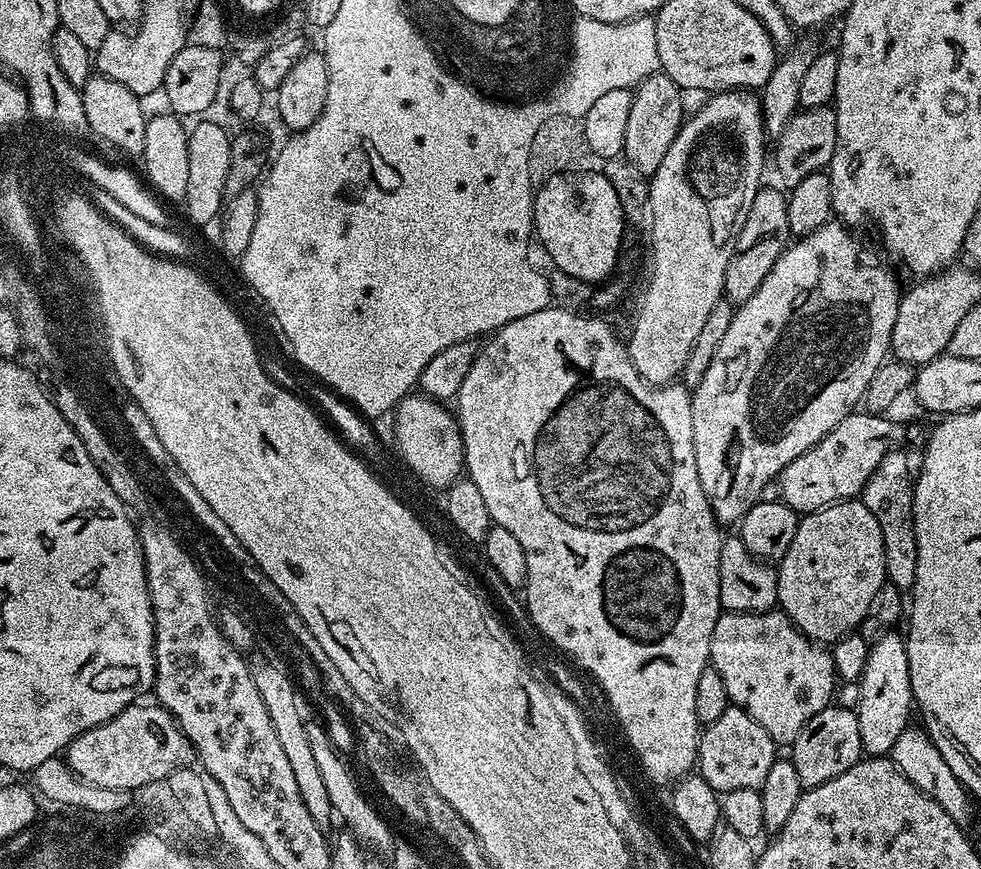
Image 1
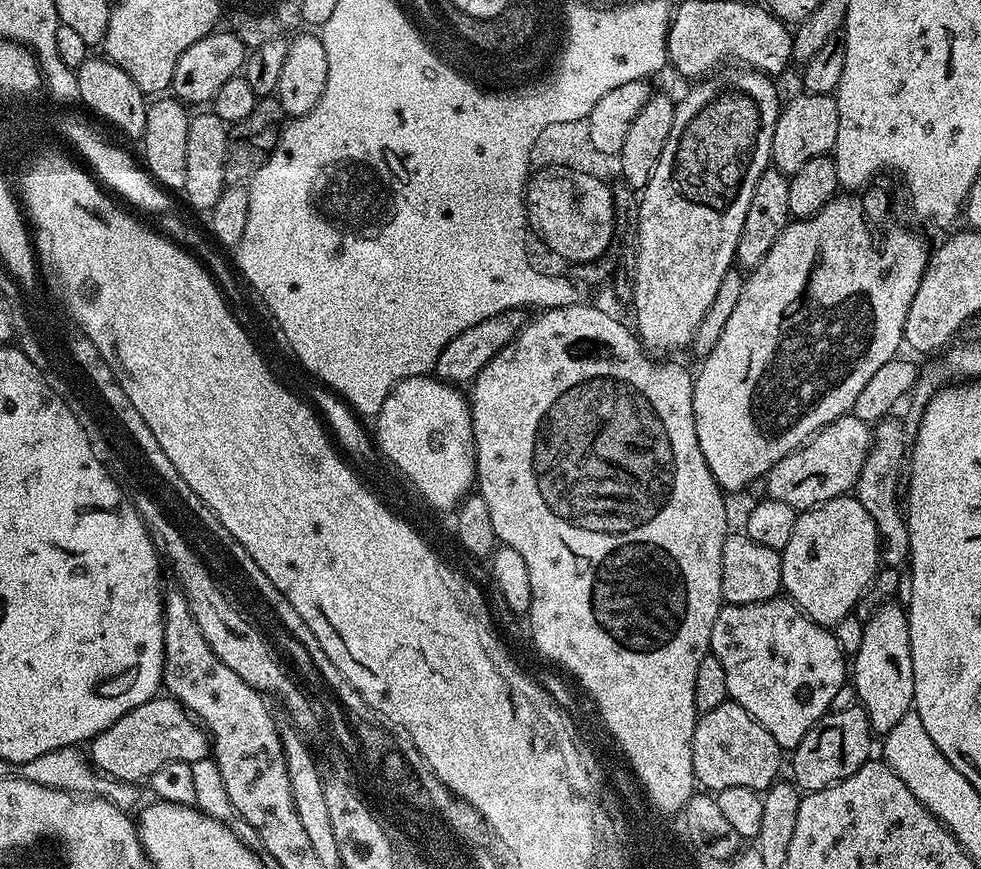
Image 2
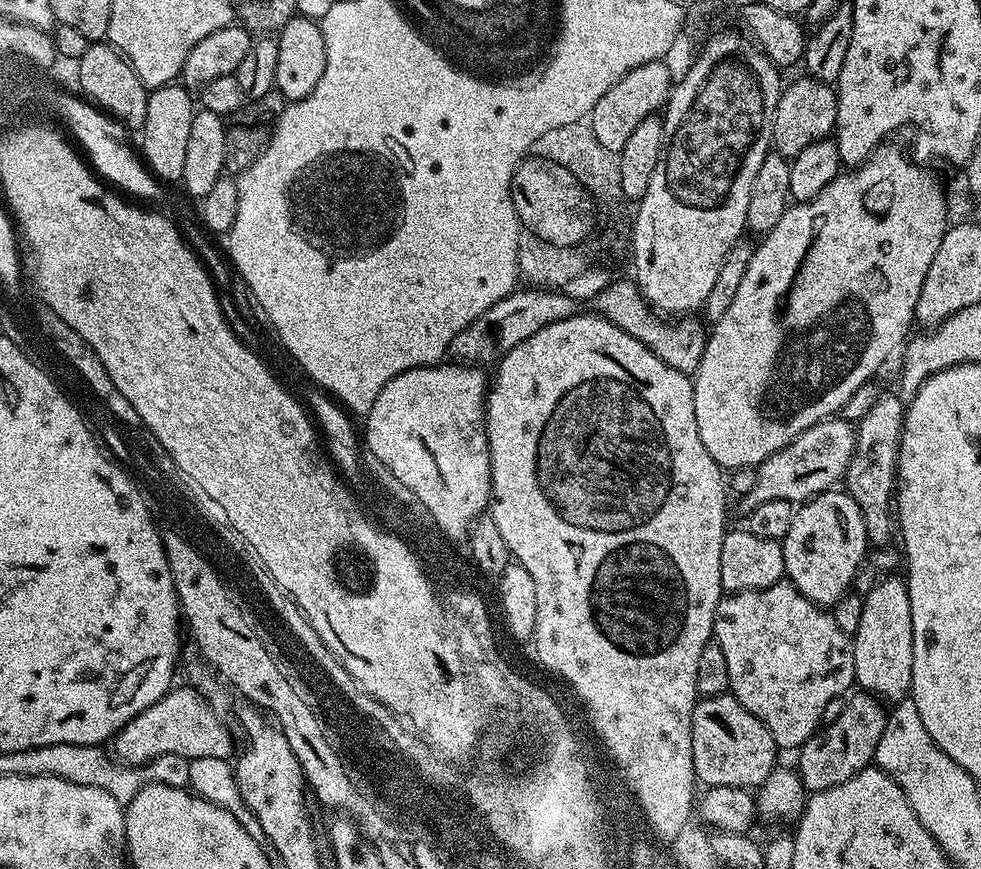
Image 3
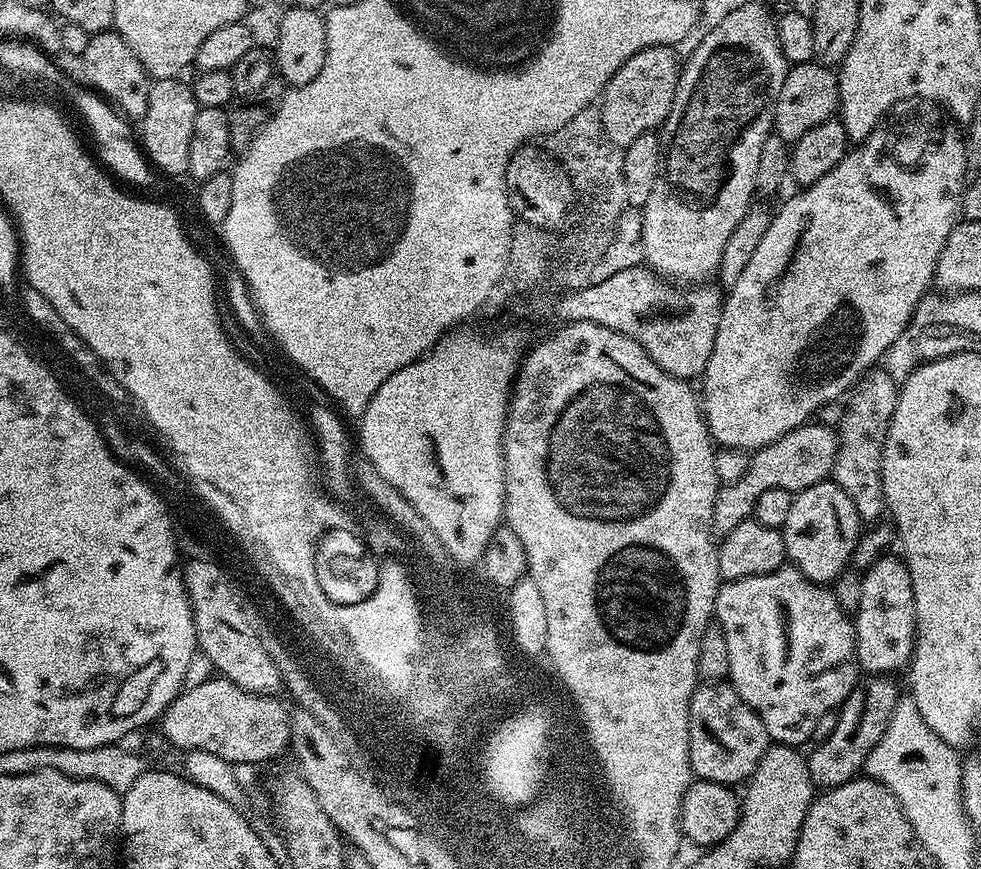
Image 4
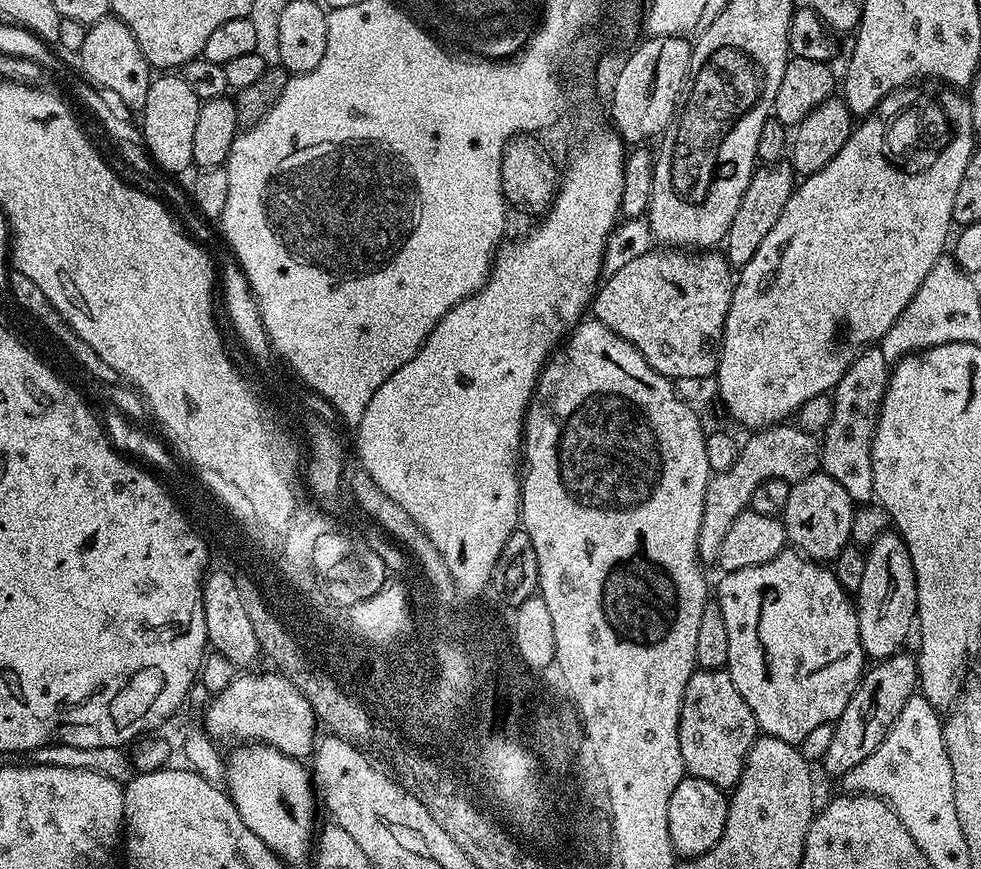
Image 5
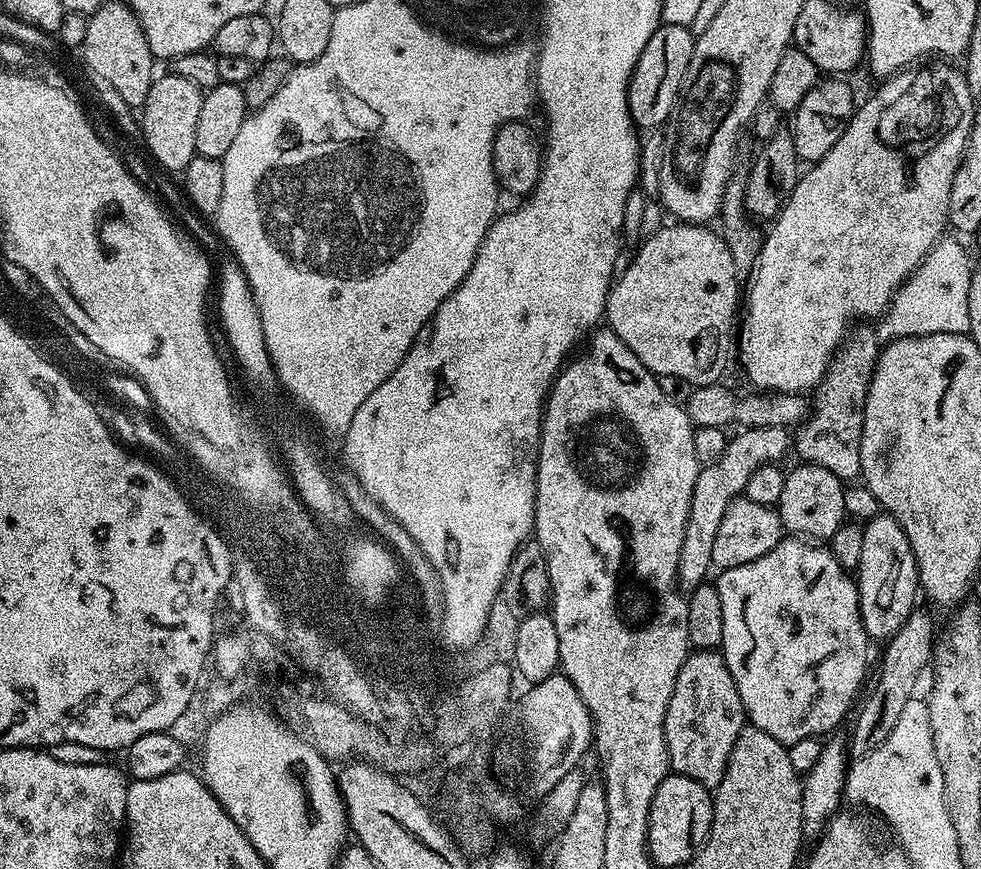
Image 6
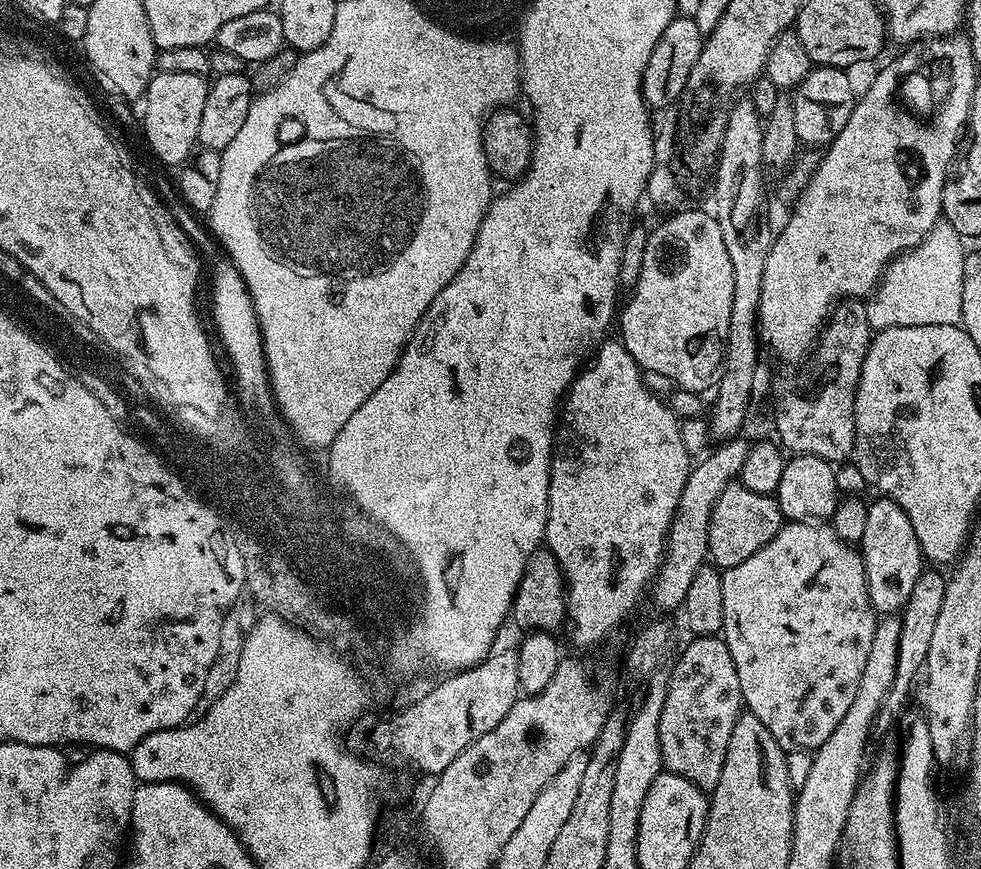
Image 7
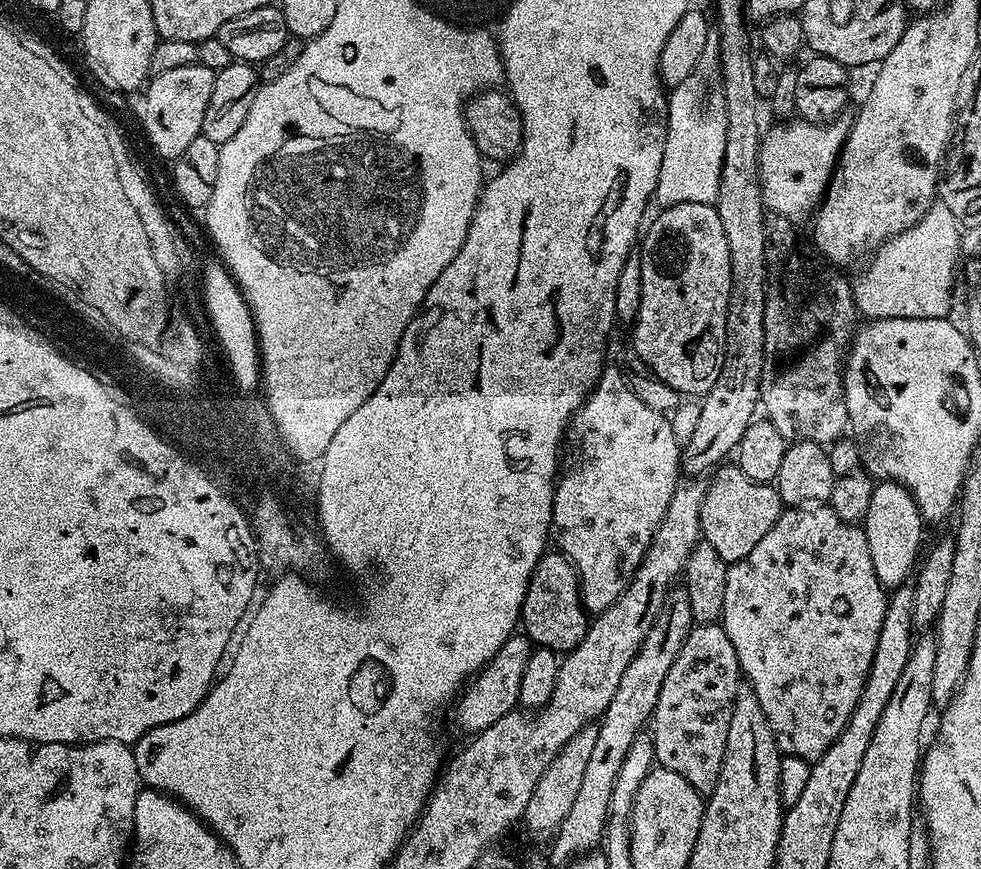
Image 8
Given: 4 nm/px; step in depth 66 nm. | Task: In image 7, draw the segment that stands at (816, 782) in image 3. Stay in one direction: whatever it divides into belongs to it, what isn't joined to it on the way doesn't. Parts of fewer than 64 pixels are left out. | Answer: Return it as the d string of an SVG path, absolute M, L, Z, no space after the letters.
M921 571L918 582L914 582L914 590L910 590L910 598L899 613L902 622L902 634L898 636L898 666L894 670L894 686L890 686L890 690L876 715L874 728L877 733L891 730L892 723L899 718L900 711L903 710L904 703L908 700L908 694L912 690L912 683L915 680L917 683L918 677L924 671L926 654L930 654L930 641L942 606L942 598L946 595L946 586L948 585L945 573L940 572L943 571Z

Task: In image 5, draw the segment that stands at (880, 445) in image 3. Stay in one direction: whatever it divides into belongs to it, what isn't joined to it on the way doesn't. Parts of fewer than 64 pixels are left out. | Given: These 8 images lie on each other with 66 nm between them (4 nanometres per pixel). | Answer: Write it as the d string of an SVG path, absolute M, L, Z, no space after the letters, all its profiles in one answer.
M879 346L861 352L846 370L831 393L832 417L824 428L820 446L820 468L851 498L853 505L873 503L874 474L872 473L872 439L876 433L876 419L880 417L880 403L888 388L890 361Z

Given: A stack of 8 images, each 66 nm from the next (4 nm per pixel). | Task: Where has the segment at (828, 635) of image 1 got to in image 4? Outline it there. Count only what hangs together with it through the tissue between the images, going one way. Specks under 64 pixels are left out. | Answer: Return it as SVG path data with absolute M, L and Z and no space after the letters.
M827 479L793 495L790 514L786 517L782 531L784 550L791 567L798 569L803 576L813 580L815 584L828 586L844 573L845 568L849 567L854 546L860 541L862 521L851 498L831 479Z

